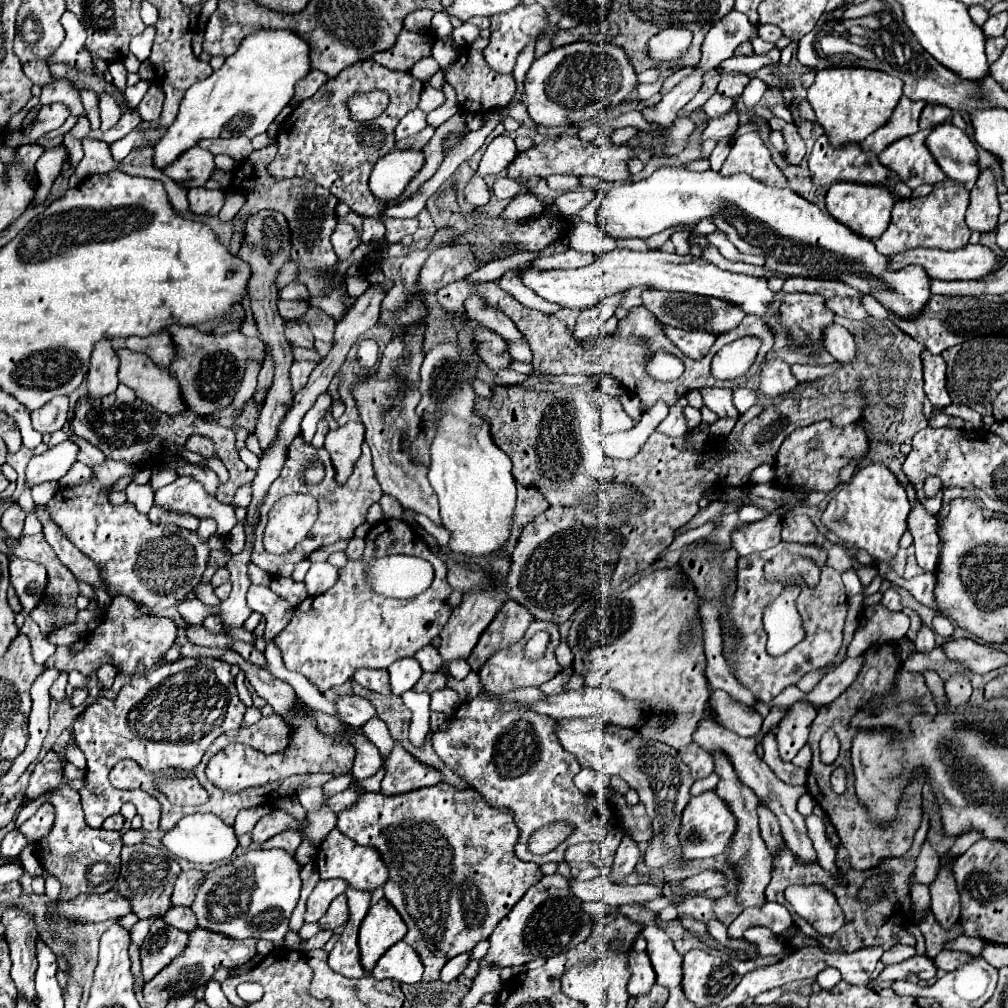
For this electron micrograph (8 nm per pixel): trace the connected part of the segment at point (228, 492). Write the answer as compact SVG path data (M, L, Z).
M108 394L102 398L94 398L94 396L82 396L76 402L76 418L74 418L74 432L86 440L90 440L96 448L100 448L104 452L106 458L112 460L120 460L120 462L128 462L134 466L162 466L166 460L166 452L170 456L176 456L178 448L184 448L188 438L192 434L200 434L204 438L210 438L214 442L216 448L216 456L224 462L226 470L230 472L230 478L226 484L220 484L216 490L216 498L222 504L232 504L234 492L252 482L256 472L250 470L240 458L238 458L238 450L236 450L236 434L224 426L214 426L210 422L206 422L200 414L194 414L192 410L184 410L178 416L166 416L164 412L152 408L150 404L142 402L142 400L134 400L134 402L120 402L116 398L116 394Z

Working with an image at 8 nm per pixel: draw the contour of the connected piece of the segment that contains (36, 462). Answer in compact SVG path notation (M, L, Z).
M70 440L58 444L56 448L46 450L40 456L34 456L26 468L26 484L32 488L42 482L60 480L76 462L76 456L78 456L78 446Z

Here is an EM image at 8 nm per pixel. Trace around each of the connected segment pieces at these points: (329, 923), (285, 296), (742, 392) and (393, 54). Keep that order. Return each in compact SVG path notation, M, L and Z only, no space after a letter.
M340 894L328 908L328 912L318 920L322 930L336 930L348 922L348 900L346 894Z
M290 282L288 286L284 286L284 288L282 288L280 298L282 298L282 300L298 300L298 302L308 302L308 300L310 300L310 292L304 288L304 284Z
M746 386L736 388L736 390L734 390L734 406L736 406L738 414L742 416L750 406L754 406L754 404L756 404L756 398L758 398L756 390L746 388Z
M402 30L398 36L398 42L394 48L388 52L378 52L374 60L388 70L398 70L398 72L410 72L410 68L420 60L430 56L430 50L434 46L434 40L426 38L424 34L408 32Z

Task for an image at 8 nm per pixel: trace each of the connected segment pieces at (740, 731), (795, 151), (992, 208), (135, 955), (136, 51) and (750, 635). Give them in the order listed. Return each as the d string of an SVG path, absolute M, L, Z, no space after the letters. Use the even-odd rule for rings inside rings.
M714 690L710 704L724 728L732 730L738 736L756 738L756 742L762 744L762 738L764 738L762 716L756 710L734 702L724 690Z
M770 118L770 120L768 120L768 126L770 126L772 130L782 132L784 142L786 142L784 160L786 160L788 164L798 166L798 164L802 162L804 154L806 154L806 148L804 148L804 140L802 140L800 134L798 134L796 124L792 124L792 122L784 122L784 120L780 120L780 118Z
M984 170L972 192L970 192L970 206L966 212L966 224L970 230L976 230L980 234L994 232L998 226L998 192L996 192L996 180L990 170Z
M130 944L130 948L128 948L128 954L130 954L131 972L136 978L141 980L143 984L145 984L141 973L141 964L139 958L138 946L134 946L134 944Z
M148 26L140 36L136 36L136 38L130 42L130 52L132 52L140 62L148 60L148 56L150 56L150 48L152 48L154 34L156 34L156 30Z
M780 542L778 546L774 546L766 552L754 552L750 556L738 558L738 590L736 590L736 596L734 596L734 602L730 608L730 618L738 626L740 635L724 638L723 656L732 670L732 674L738 678L738 682L742 682L764 704L770 704L786 686L796 684L804 674L830 664L832 658L836 656L838 648L842 646L842 628L844 628L844 620L846 620L848 596L846 596L840 572L836 572L834 568L828 568L826 558L828 558L826 550L822 550L818 546L814 546L814 544L804 546L804 544L794 544L794 542ZM782 550L796 552L806 558L816 560L822 566L822 576L814 590L804 588L804 592L798 596L798 612L804 620L806 638L800 644L796 644L792 650L788 650L786 654L772 658L766 652L766 632L762 628L762 610L764 610L764 604L772 602L780 594L782 584L778 584L778 582L772 584L772 582L764 580L764 564Z

